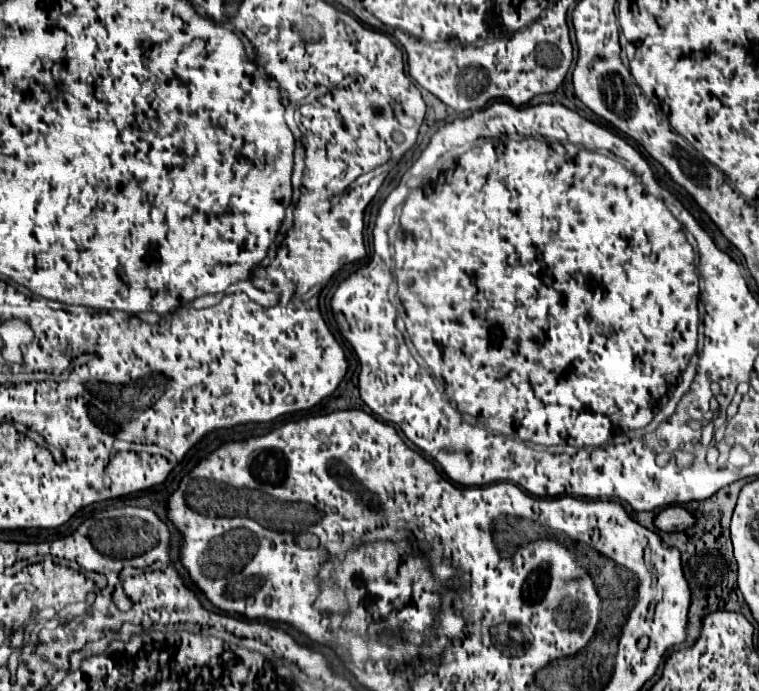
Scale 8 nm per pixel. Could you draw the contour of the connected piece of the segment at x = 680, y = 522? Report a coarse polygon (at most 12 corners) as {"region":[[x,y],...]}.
{"region":[[680,506],[664,508],[654,526],[680,532],[694,524],[694,516]]}

